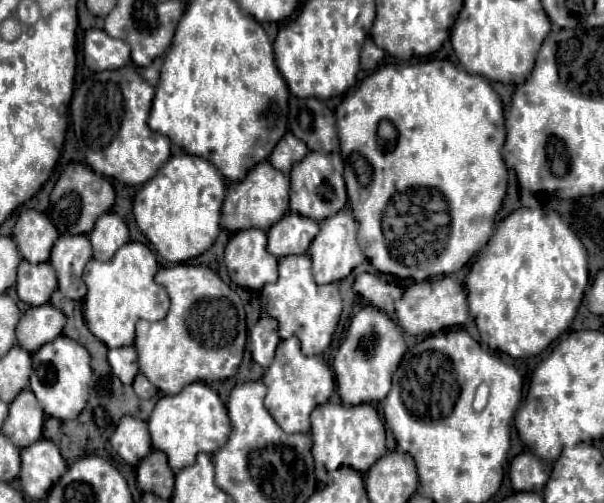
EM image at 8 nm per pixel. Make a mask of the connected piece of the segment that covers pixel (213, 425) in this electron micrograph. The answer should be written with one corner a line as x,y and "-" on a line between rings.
190,383
178,395
166,395
156,403
148,419
148,429
152,447
164,451
170,461
170,467
174,469
174,473
178,473
180,469
194,465
200,451
216,453
218,449
222,449
222,445
226,445
226,437
230,433
230,419
224,403
210,385

